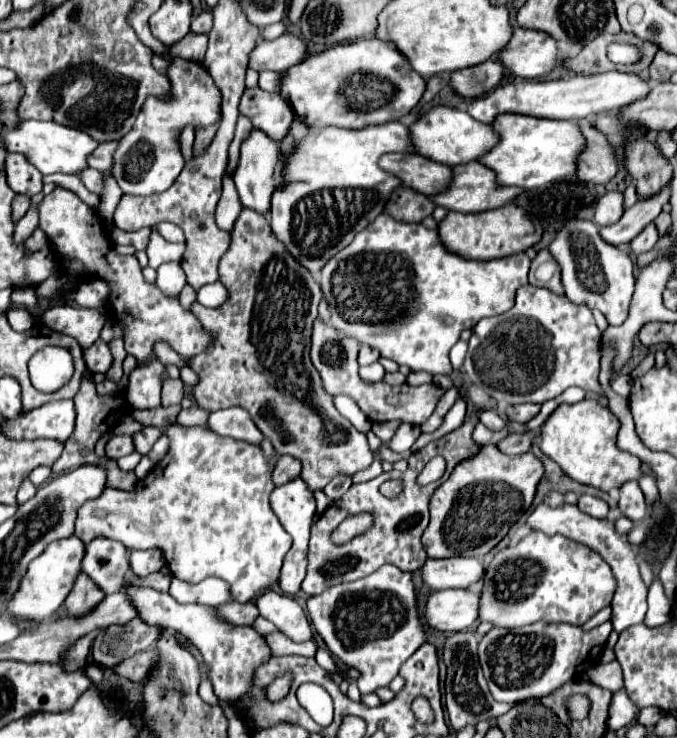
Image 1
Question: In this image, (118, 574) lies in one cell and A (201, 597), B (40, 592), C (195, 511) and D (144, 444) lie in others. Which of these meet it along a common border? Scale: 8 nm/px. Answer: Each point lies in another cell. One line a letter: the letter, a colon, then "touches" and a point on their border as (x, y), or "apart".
A: apart
B: touches (83, 558)
C: touches (110, 539)
D: apart

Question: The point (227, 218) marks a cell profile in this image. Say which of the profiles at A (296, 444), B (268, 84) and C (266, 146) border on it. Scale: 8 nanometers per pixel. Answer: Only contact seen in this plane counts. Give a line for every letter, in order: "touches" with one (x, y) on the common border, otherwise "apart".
A: touches (236, 219)
B: apart
C: touches (236, 191)

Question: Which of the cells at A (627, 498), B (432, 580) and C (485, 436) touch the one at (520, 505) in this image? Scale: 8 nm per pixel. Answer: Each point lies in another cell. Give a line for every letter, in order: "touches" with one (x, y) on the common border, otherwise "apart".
A: apart
B: touches (455, 555)
C: touches (488, 443)

